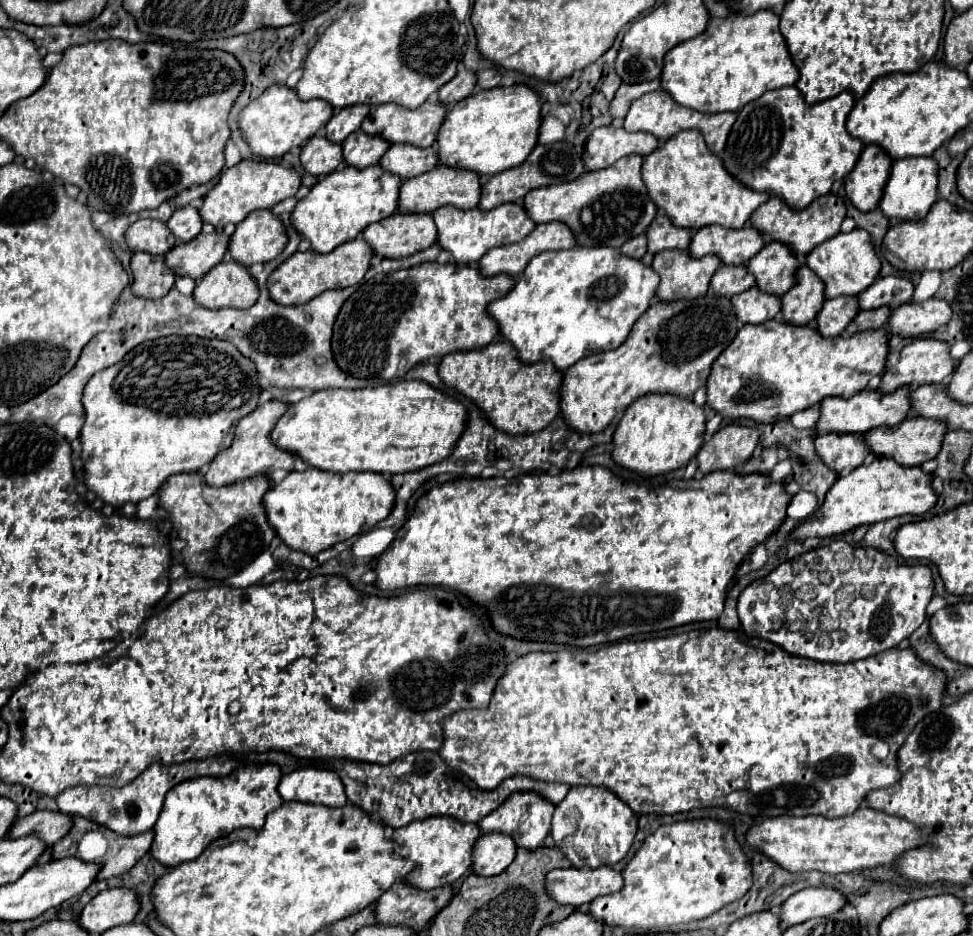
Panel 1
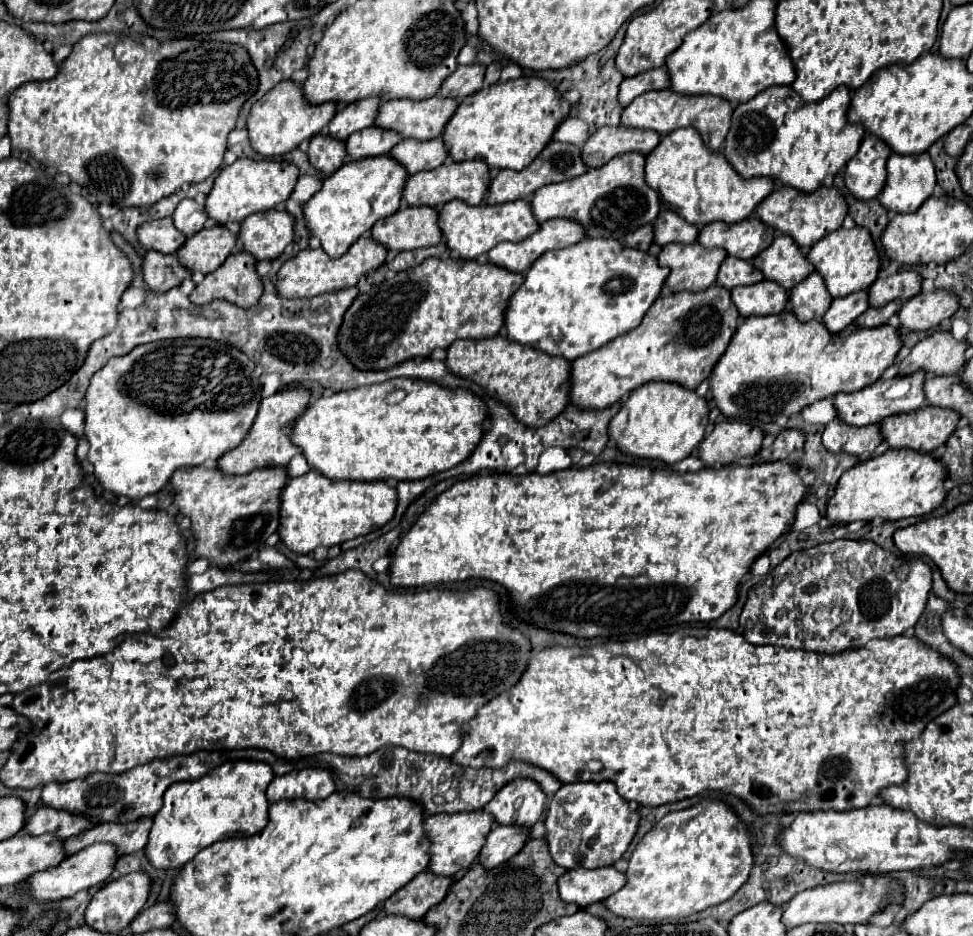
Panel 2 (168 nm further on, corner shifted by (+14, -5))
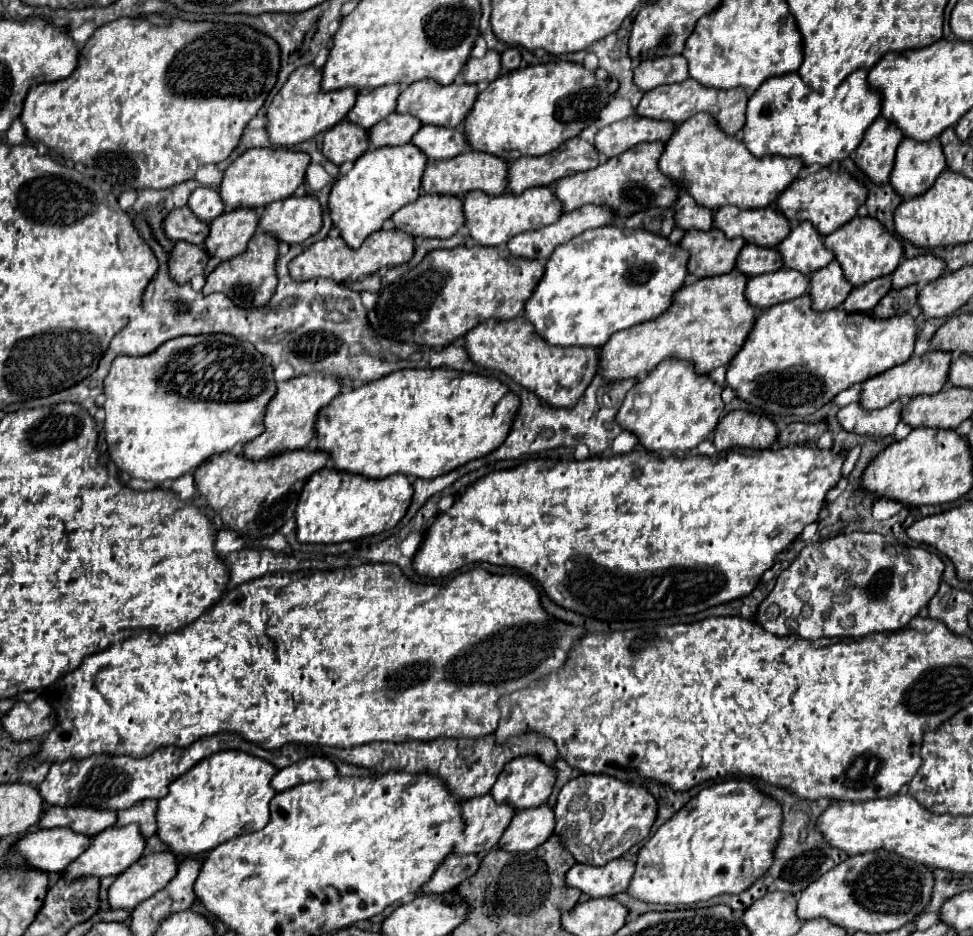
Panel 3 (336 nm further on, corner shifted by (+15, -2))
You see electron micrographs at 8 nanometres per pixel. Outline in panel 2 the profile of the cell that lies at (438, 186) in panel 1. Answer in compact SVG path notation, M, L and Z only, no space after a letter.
M447 161L437 169L409 175L403 187L403 199L407 205L413 205L413 207L427 205L433 209L439 209L443 203L453 199L459 199L467 205L481 205L487 193L487 187L489 187L489 169L483 161L461 161L461 163Z

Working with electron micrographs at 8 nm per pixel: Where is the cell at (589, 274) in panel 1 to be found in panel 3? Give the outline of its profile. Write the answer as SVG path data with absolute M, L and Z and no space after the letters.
M602 226L586 230L570 242L558 246L546 272L526 304L524 316L534 324L536 332L554 346L604 346L614 332L658 318L674 302L674 292L684 286L688 276L688 252L672 244L664 236L650 230L630 230L618 226Z

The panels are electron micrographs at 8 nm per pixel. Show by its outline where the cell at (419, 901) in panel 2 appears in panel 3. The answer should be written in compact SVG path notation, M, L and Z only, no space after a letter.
M450 854L444 864L434 872L434 876L422 886L422 892L448 892L468 880L468 876L474 876L480 868L480 858L476 854Z

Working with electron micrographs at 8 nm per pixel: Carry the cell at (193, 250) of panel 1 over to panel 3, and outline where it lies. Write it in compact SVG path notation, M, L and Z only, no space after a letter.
M236 208L218 216L210 224L210 234L204 242L210 256L220 260L230 260L236 254L242 254L248 246L248 240L258 228L258 214L254 208Z

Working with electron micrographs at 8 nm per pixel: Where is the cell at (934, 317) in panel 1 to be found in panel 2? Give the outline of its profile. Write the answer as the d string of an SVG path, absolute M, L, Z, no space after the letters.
M933 291L927 295L915 295L899 309L899 327L909 331L929 331L941 321L951 319L957 311L955 295L947 291Z

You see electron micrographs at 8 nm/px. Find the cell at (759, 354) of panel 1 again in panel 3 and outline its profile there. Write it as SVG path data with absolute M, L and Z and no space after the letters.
M804 294L800 298L776 304L760 312L760 316L756 318L756 326L748 334L748 340L744 342L742 350L728 364L726 384L736 390L738 398L750 402L766 416L808 416L820 410L824 404L832 402L832 398L838 392L854 384L866 382L868 378L910 360L914 352L916 334L918 326L914 316L910 314L894 318L876 318L872 314L842 312L842 308L816 312L812 310L812 300L808 300L808 294Z

